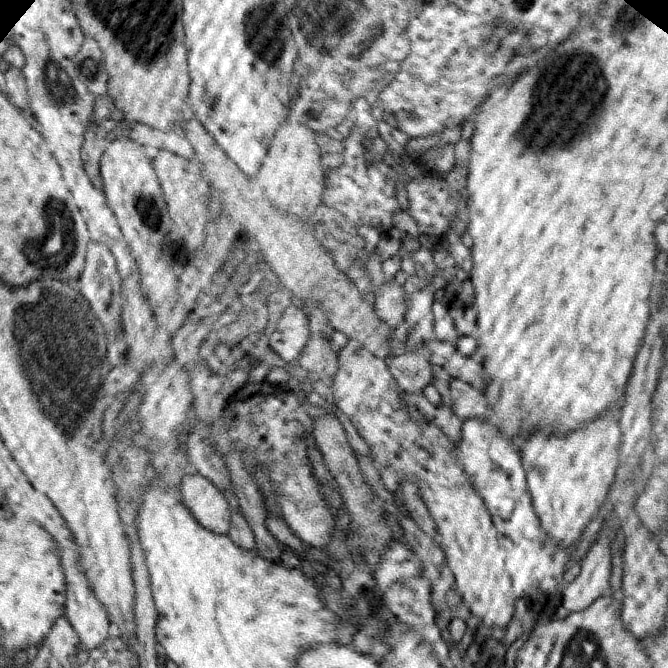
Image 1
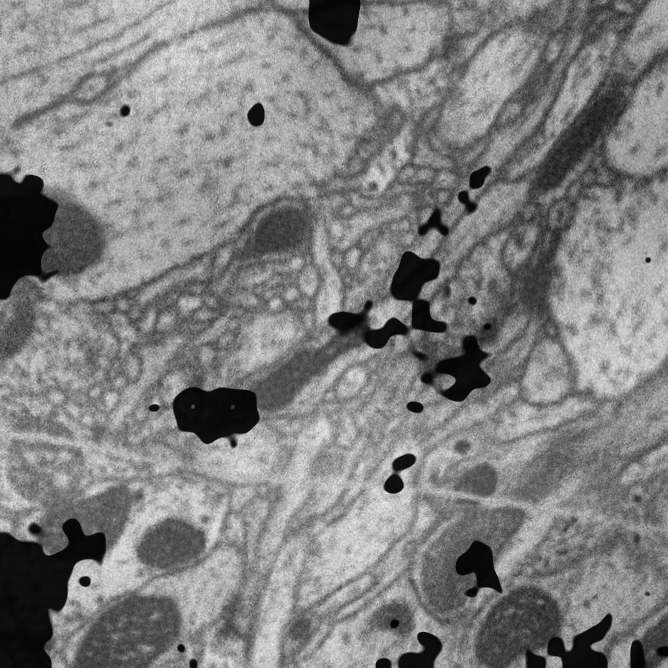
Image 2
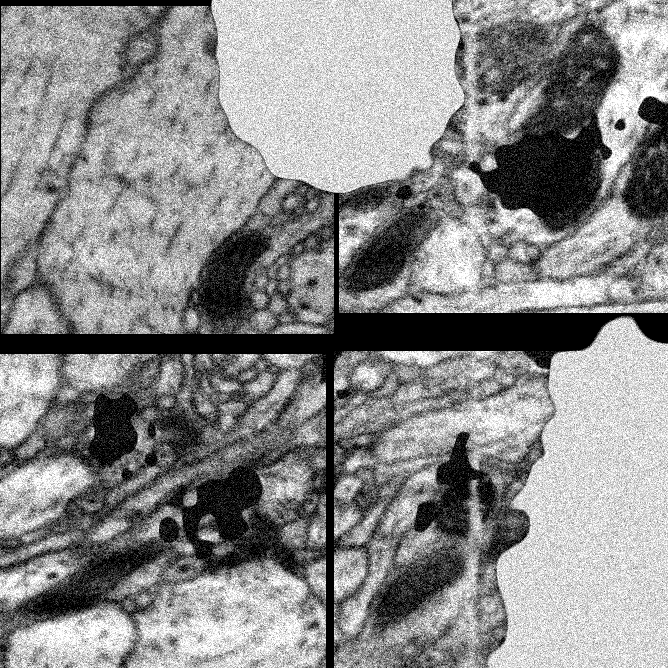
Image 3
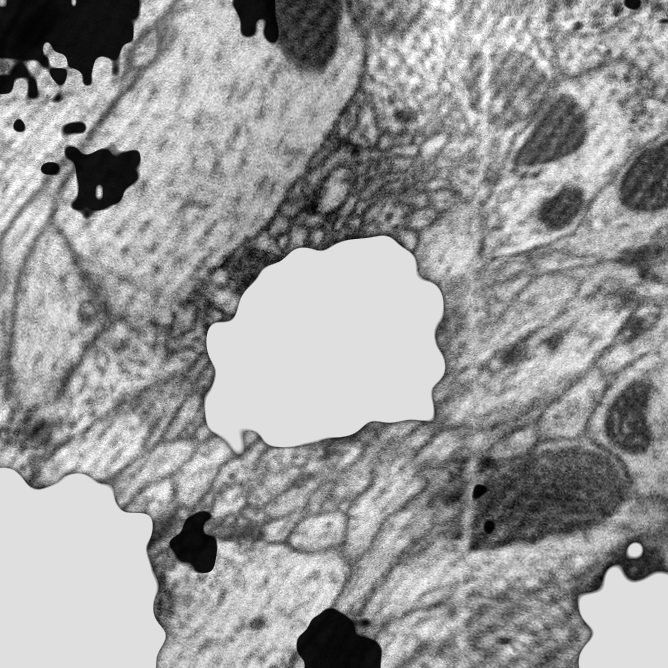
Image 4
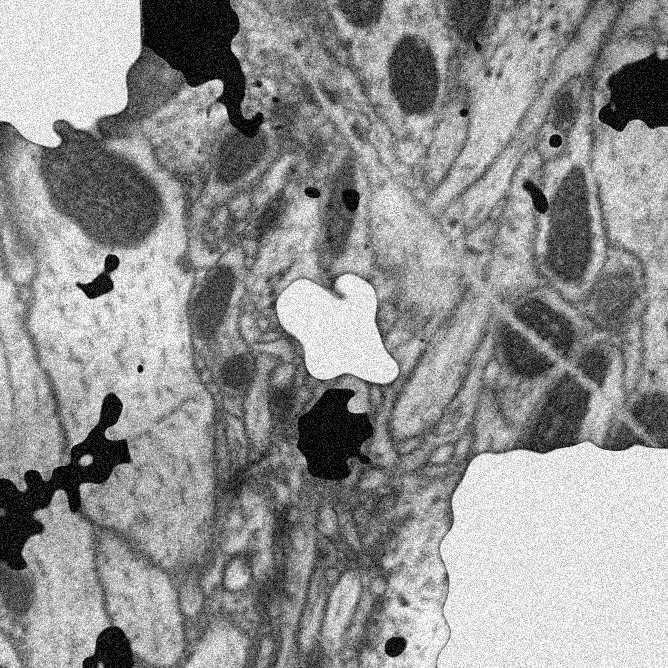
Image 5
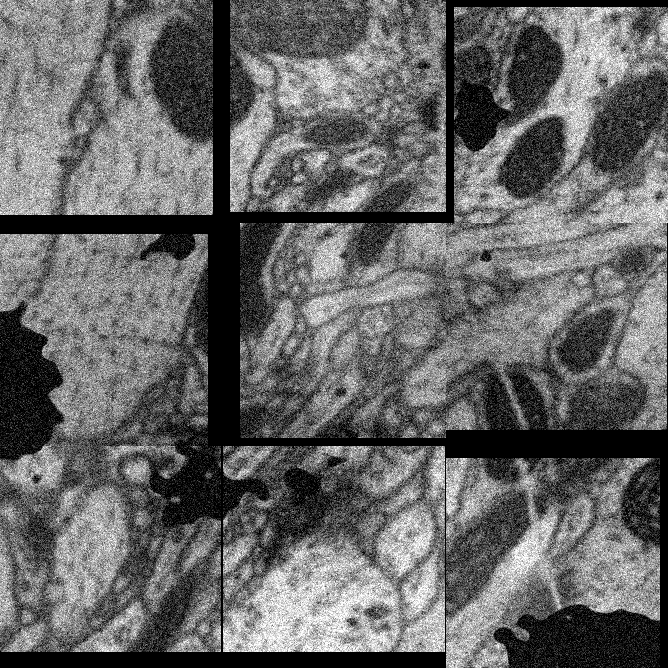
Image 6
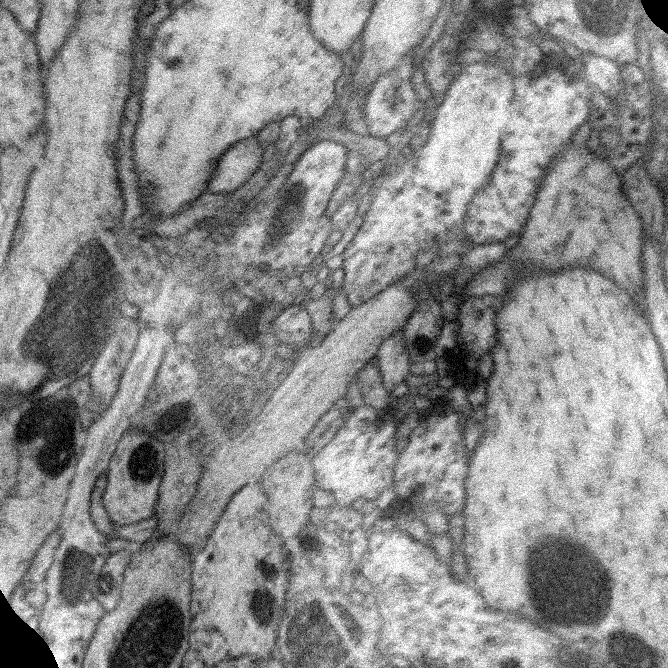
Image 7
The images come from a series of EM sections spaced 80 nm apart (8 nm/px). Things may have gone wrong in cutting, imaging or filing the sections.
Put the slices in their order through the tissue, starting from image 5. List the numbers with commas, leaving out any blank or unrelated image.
5, 6, 3, 2, 4, 1, 7

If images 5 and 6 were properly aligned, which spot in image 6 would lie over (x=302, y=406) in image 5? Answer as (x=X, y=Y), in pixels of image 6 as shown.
(x=308, y=372)

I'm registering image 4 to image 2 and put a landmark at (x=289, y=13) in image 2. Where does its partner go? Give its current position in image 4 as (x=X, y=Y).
(x=48, y=232)

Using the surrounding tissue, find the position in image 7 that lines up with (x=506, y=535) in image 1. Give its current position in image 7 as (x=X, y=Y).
(x=509, y=136)

